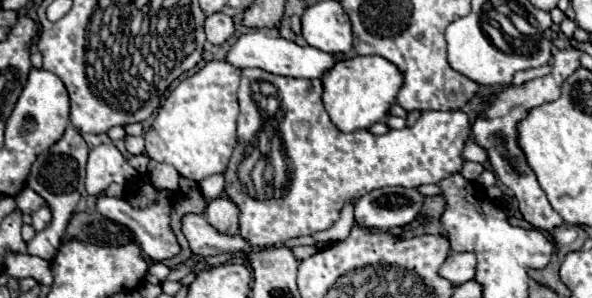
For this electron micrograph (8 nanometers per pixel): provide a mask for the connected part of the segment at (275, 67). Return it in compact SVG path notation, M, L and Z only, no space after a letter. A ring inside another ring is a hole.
M256 30L252 34L244 34L236 40L236 44L228 52L228 62L236 68L262 68L272 74L292 76L292 78L322 78L336 62L348 60L350 54L326 54L322 50L316 50L312 46L298 46L296 42L290 42L282 36L270 36L264 30Z

